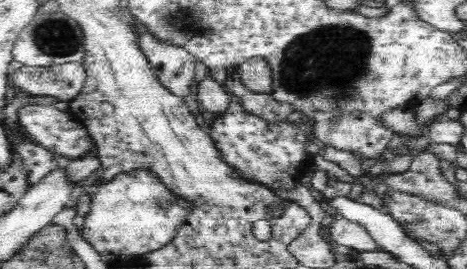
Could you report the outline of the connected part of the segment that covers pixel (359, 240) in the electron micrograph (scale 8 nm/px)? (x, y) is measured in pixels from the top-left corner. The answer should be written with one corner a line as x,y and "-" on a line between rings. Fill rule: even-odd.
343,217
340,220
332,219
329,225
329,234
331,240
337,242
337,244
343,244
343,246
350,247
355,251
377,251
379,245
373,237
369,234
367,229
356,222
351,222

